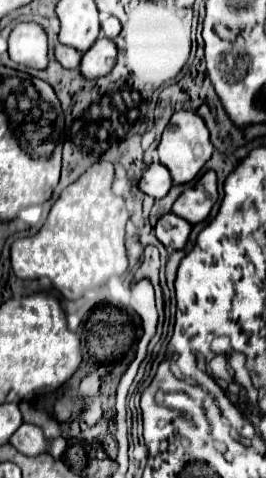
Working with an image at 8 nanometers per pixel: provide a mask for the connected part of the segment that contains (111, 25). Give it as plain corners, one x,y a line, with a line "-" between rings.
105,17
105,19
101,21
101,29
105,31
105,35
109,35
111,39
115,39
117,33
121,31
121,23
119,23
119,19
115,19
115,17

